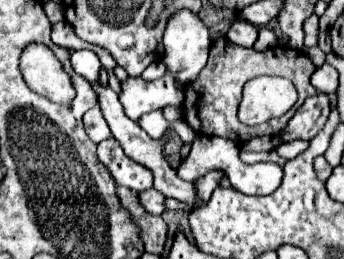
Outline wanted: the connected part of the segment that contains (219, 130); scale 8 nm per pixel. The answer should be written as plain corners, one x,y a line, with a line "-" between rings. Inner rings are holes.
236,20
230,30
228,30
228,40
230,42
224,42
224,38
216,40
212,44
212,50
210,50
210,58
208,58
208,64
206,68
200,72
198,80
188,84
184,88
184,120
200,134
208,134
208,136
222,136
222,138
230,138
234,140
236,144
244,144
246,140
250,138
256,138
256,136
276,136
282,132
282,128
286,126
286,122
294,116
294,110
308,98
308,96
314,96
318,90
312,86
310,82
310,76
312,72
316,70
316,66
312,64
312,60
304,54
304,52
298,52
294,48
280,48
280,46
274,46
274,48
268,48
266,52
254,52
252,50
252,44
256,42
258,38
258,28
254,24
248,24
248,22
242,22
242,20
-
262,74
268,74
268,76
282,76
282,78
288,78
290,82
294,82
300,98
296,102
296,106
292,110
288,110
284,116
276,118
276,120
270,120
270,122
264,122
260,126
244,126
240,120
238,120
238,106
242,99
242,90
244,84
254,78
254,76
262,76

